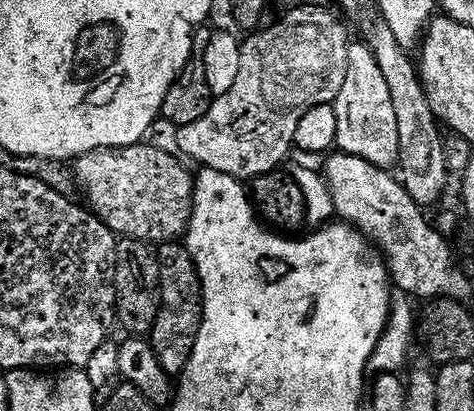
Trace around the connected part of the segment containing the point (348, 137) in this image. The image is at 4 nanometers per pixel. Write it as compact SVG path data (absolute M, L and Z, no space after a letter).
M351 42L347 46L344 85L340 85L333 107L336 113L336 147L341 154L355 155L383 169L397 164L400 136L392 96L377 59L365 42Z

